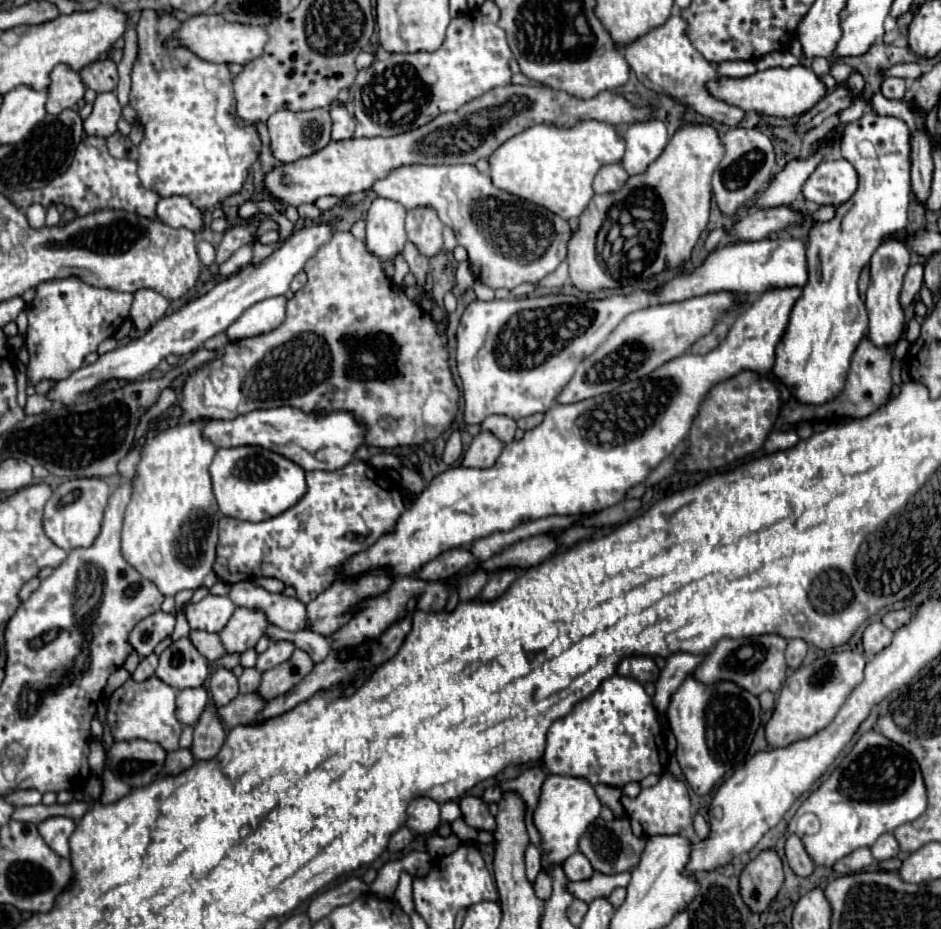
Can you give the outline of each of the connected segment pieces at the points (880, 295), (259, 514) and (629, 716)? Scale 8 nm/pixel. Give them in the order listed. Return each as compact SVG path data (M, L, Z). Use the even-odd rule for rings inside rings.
M887 238L871 256L871 284L867 288L867 298L865 306L869 312L869 338L877 346L887 346L887 344L897 344L897 340L903 334L905 326L905 314L899 304L899 292L903 284L903 276L911 264L911 252L905 246L901 238Z
M259 446L219 448L209 472L221 512L239 520L261 522L279 516L287 508L295 506L307 492L305 470L299 464Z
M611 676L603 680L603 686L595 690L595 696L589 696L581 700L573 712L567 716L555 720L547 732L547 748L543 754L543 766L551 774L561 774L561 776L583 776L589 780L593 786L595 784L607 784L607 786L617 786L623 788L629 782L641 782L649 774L661 774L667 770L667 748L665 748L665 738L661 734L661 724L659 724L659 714L651 702L651 696L645 692L645 688L625 676Z

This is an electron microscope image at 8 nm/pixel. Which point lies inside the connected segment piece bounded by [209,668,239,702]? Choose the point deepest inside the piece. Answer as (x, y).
(221, 677)

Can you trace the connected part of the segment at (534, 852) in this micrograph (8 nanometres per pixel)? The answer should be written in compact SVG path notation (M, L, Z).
M529 844L525 850L525 864L527 864L527 878L533 882L541 868L541 854L535 844Z

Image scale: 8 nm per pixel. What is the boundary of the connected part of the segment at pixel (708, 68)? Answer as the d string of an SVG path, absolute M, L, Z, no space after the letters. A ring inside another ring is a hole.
M673 14L673 16L667 18L665 24L657 26L651 32L647 32L647 34L635 38L633 42L629 42L623 48L625 58L627 58L629 66L631 66L631 70L637 74L639 82L645 84L647 88L651 88L655 92L665 92L673 100L677 100L683 106L693 108L701 116L711 118L711 120L721 122L721 124L729 124L731 128L735 128L743 120L745 112L741 108L737 108L737 106L731 106L731 104L727 104L723 100L713 98L707 92L705 82L719 78L719 74L715 72L715 66L709 64L693 48L693 44L687 40L685 28L687 28L687 22L679 14Z

